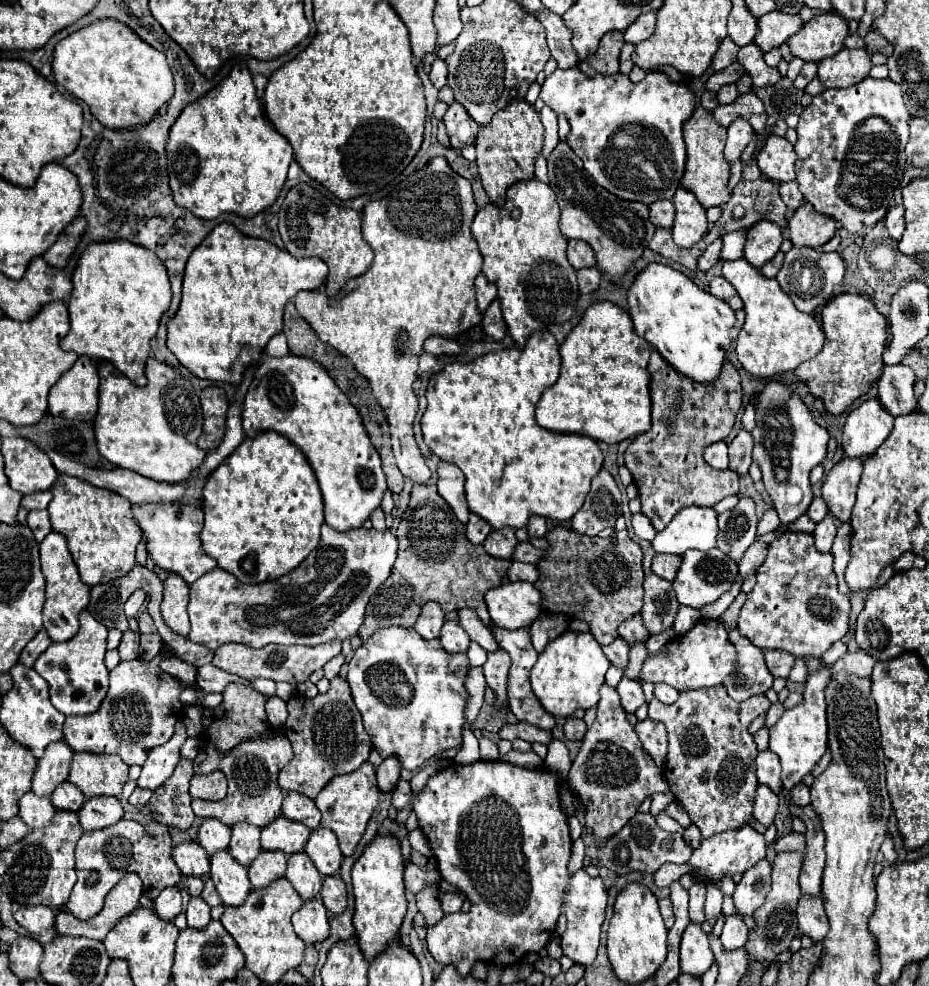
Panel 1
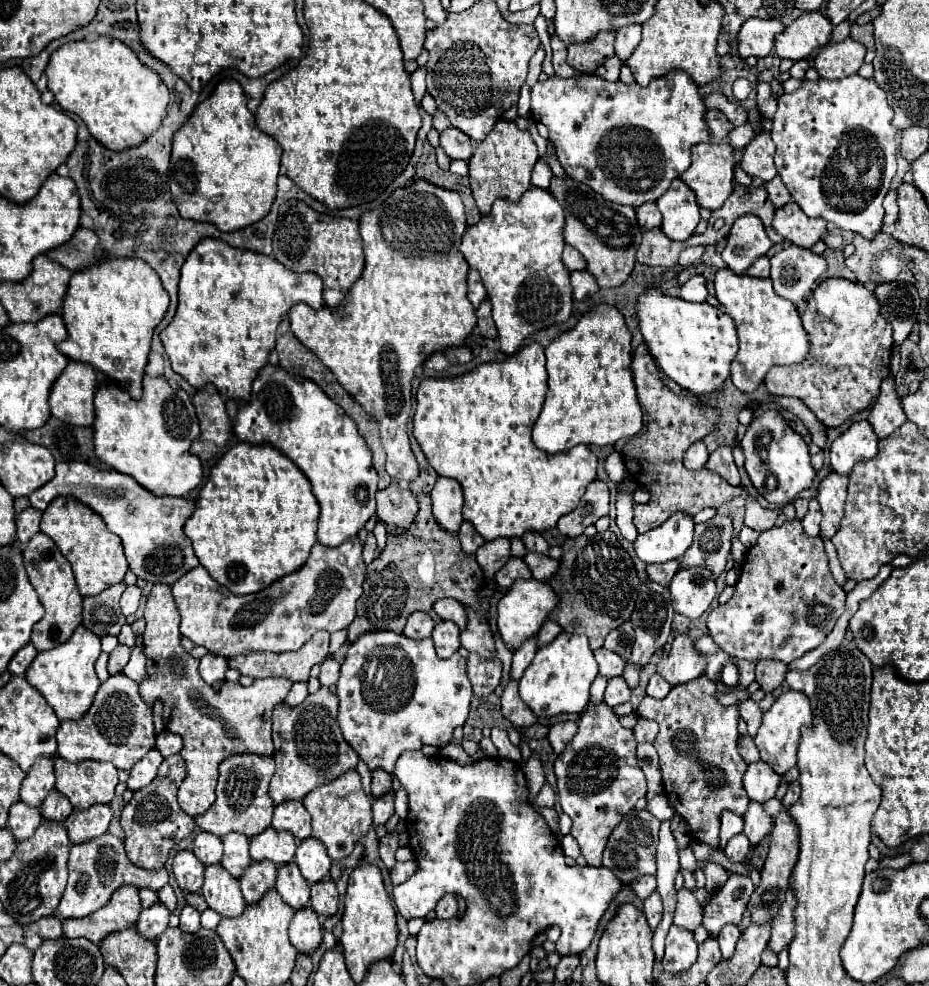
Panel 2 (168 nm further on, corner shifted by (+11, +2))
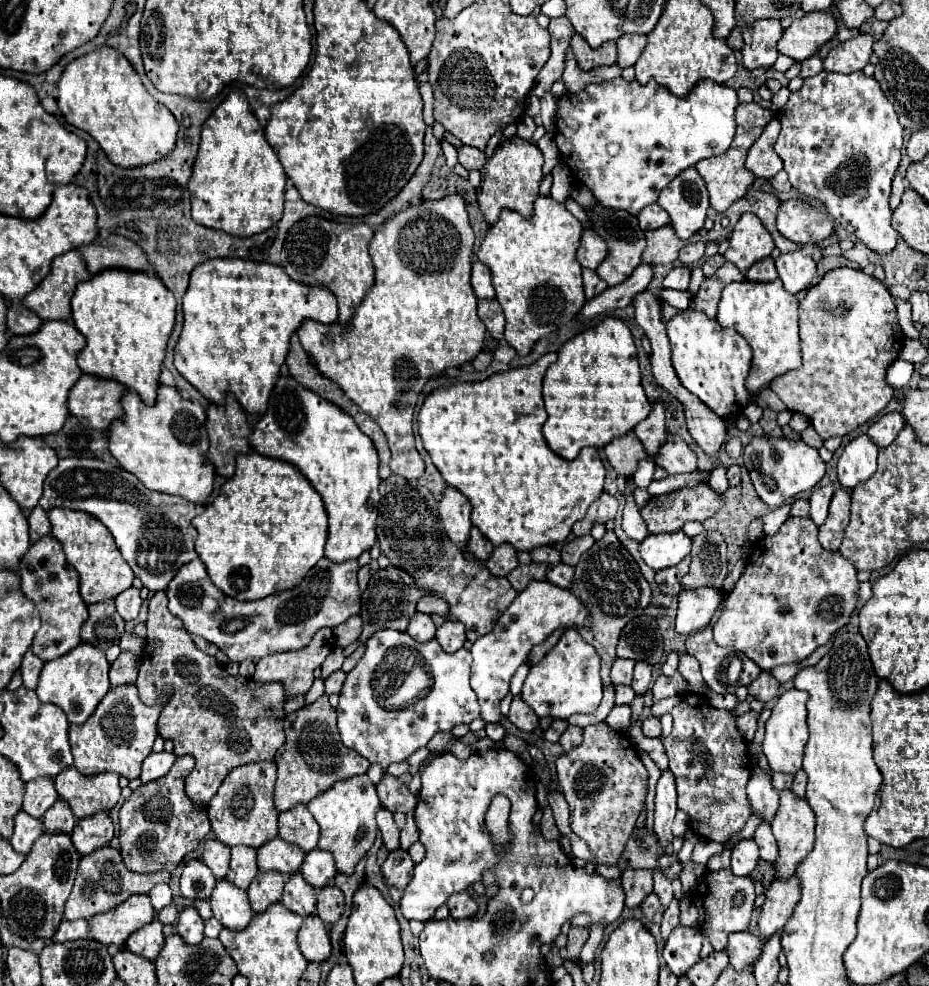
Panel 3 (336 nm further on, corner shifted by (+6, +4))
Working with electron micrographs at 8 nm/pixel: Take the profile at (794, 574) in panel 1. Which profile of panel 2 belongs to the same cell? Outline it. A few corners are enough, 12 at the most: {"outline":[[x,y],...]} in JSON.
{"outline":[[761,532],[709,614],[735,658],[791,664],[843,614],[821,538]]}

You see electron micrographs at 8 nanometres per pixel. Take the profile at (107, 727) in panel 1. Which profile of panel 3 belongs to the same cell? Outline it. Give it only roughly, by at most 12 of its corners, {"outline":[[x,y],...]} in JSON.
{"outline":[[136,686],[110,688],[82,726],[70,726],[84,776],[134,780],[173,694],[144,706]]}

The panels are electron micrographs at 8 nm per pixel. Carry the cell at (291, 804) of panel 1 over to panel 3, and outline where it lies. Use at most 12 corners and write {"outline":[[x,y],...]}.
{"outline":[[304,804],[280,812],[282,840],[304,852],[318,846],[320,826]]}

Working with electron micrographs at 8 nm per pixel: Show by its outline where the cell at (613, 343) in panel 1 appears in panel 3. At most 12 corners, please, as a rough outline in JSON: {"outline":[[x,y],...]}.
{"outline":[[622,320],[560,346],[546,442],[564,460],[652,408]]}

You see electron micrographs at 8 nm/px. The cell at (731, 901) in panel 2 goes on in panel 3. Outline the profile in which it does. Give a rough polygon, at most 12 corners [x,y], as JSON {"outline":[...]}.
{"outline":[[706,870],[690,900],[714,950],[748,930],[754,882]]}

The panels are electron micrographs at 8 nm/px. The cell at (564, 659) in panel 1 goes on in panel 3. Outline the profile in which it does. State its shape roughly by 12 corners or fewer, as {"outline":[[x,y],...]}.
{"outline":[[578,630],[530,668],[538,718],[592,714],[600,656]]}

